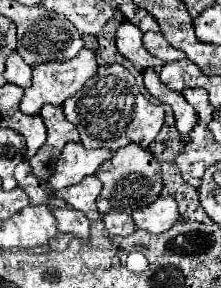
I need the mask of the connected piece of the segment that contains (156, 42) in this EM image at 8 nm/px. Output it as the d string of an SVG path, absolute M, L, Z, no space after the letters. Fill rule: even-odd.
M146 32L144 34L144 46L148 48L148 52L156 58L160 58L162 62L172 62L172 60L184 60L186 54L182 50L176 50L168 44L168 40L160 34L160 32Z

